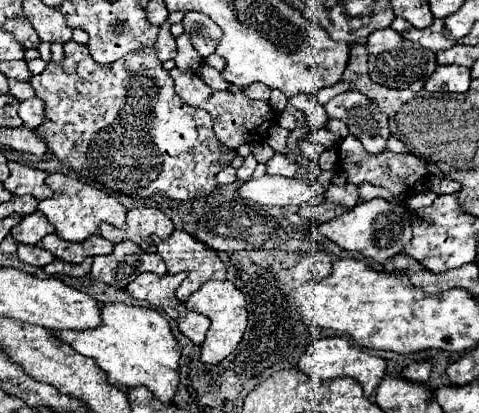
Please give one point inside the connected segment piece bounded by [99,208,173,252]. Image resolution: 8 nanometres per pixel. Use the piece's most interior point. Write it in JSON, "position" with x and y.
{"position":[142,223]}

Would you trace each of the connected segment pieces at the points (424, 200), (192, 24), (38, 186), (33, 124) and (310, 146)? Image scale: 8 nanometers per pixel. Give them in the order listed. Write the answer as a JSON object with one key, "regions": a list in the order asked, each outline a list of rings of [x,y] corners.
{"regions":[[[[428,190],[423,193],[415,194],[406,199],[405,206],[411,212],[416,212],[421,208],[426,208],[433,203],[433,200],[437,197],[437,194],[432,190]]],[[[187,12],[183,18],[183,26],[185,26],[185,32],[191,34],[193,48],[197,50],[197,54],[203,60],[215,52],[217,42],[221,40],[223,32],[221,32],[221,28],[217,28],[213,24],[211,18],[207,18],[205,14],[199,14],[199,12]]],[[[9,162],[9,170],[11,170],[11,176],[3,182],[3,186],[11,194],[15,194],[15,196],[31,194],[37,200],[45,200],[45,198],[51,198],[53,196],[51,188],[45,186],[47,172],[35,170],[35,168],[29,168],[29,166],[23,166],[19,162]]],[[[31,98],[31,100],[23,100],[19,106],[19,116],[25,122],[27,128],[37,128],[43,124],[45,120],[45,104],[41,98]]],[[[299,140],[297,144],[301,152],[304,153],[304,156],[313,160],[313,162],[319,158],[319,154],[325,151],[325,148],[321,144],[311,142],[311,140]]]]}

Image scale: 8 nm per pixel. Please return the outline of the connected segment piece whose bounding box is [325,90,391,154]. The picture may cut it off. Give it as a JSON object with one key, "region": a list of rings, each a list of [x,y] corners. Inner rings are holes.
{"region":[[[345,92],[325,104],[329,118],[343,120],[369,154],[383,154],[391,136],[389,118],[361,92]]]}

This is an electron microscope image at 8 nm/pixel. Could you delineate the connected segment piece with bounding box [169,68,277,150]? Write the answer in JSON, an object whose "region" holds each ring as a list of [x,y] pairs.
{"region":[[[179,68],[169,70],[171,78],[175,80],[175,92],[179,98],[195,108],[207,110],[213,118],[213,132],[219,142],[223,142],[227,148],[239,148],[241,144],[257,144],[267,138],[267,130],[275,124],[277,116],[275,110],[269,106],[267,100],[249,100],[245,94],[231,94],[209,88],[195,72],[183,72]]]}

